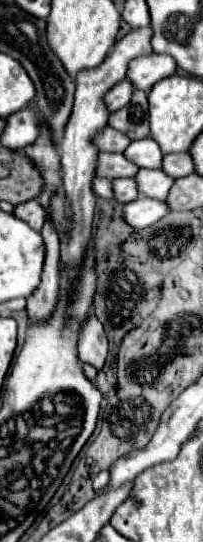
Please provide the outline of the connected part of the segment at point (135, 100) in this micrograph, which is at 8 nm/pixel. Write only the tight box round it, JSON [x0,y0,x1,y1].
[108,90,148,136]

